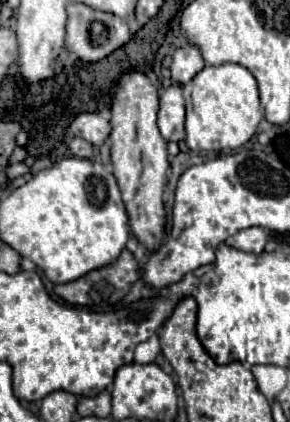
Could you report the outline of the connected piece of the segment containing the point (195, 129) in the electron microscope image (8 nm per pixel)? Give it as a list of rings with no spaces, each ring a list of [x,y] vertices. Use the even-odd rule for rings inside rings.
[[[239,64],[205,66],[182,89],[186,106],[185,142],[191,150],[213,146],[219,150],[239,148],[251,140],[263,120],[257,82],[253,74]]]

